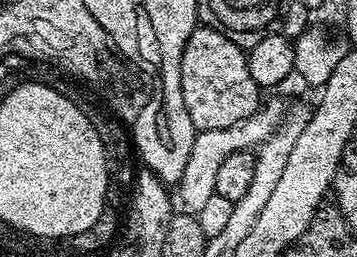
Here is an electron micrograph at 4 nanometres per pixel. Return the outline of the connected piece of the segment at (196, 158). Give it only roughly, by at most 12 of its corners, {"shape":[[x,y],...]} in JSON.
{"shape":[[277,99],[231,129],[198,131],[175,191],[196,213],[236,151],[256,149],[283,118]]}

